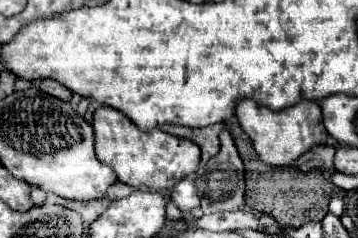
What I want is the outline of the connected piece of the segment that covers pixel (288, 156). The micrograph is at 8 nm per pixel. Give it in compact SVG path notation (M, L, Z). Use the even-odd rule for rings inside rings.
M243 100L237 106L237 118L239 118L239 124L245 130L245 134L251 138L259 158L271 166L291 166L301 154L305 154L313 146L325 144L329 138L325 126L323 126L321 106L313 100L299 102L281 112L273 112L251 100Z

